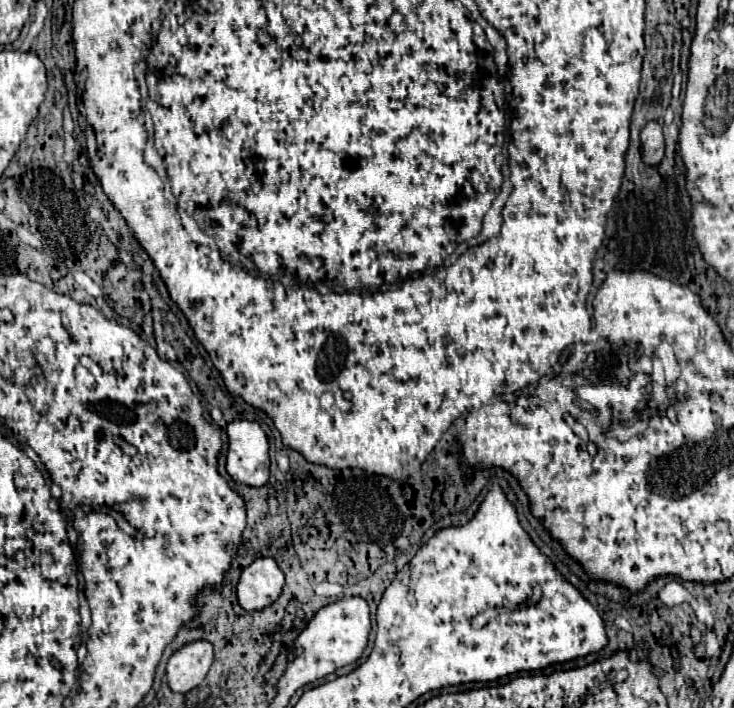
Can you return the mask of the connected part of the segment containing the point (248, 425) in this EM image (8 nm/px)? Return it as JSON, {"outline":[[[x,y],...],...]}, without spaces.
{"outline":[[[235,420],[227,426],[227,472],[235,482],[263,486],[269,480],[269,440],[257,422]]]}

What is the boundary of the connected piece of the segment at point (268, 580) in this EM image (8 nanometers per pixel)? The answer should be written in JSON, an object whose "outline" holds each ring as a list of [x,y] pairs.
{"outline":[[[257,558],[247,566],[237,584],[237,598],[243,610],[255,612],[271,606],[281,590],[285,578],[273,558]]]}

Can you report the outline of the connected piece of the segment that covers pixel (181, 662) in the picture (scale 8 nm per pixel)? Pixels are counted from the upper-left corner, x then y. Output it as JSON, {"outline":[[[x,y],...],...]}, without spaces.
{"outline":[[[197,640],[177,650],[167,662],[167,680],[173,692],[191,692],[197,688],[213,664],[213,646]]]}

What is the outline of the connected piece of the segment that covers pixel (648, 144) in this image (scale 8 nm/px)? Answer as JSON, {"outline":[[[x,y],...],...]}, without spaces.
{"outline":[[[651,120],[641,130],[641,148],[643,148],[643,162],[649,166],[657,166],[665,154],[665,140],[663,128],[659,122]]]}

